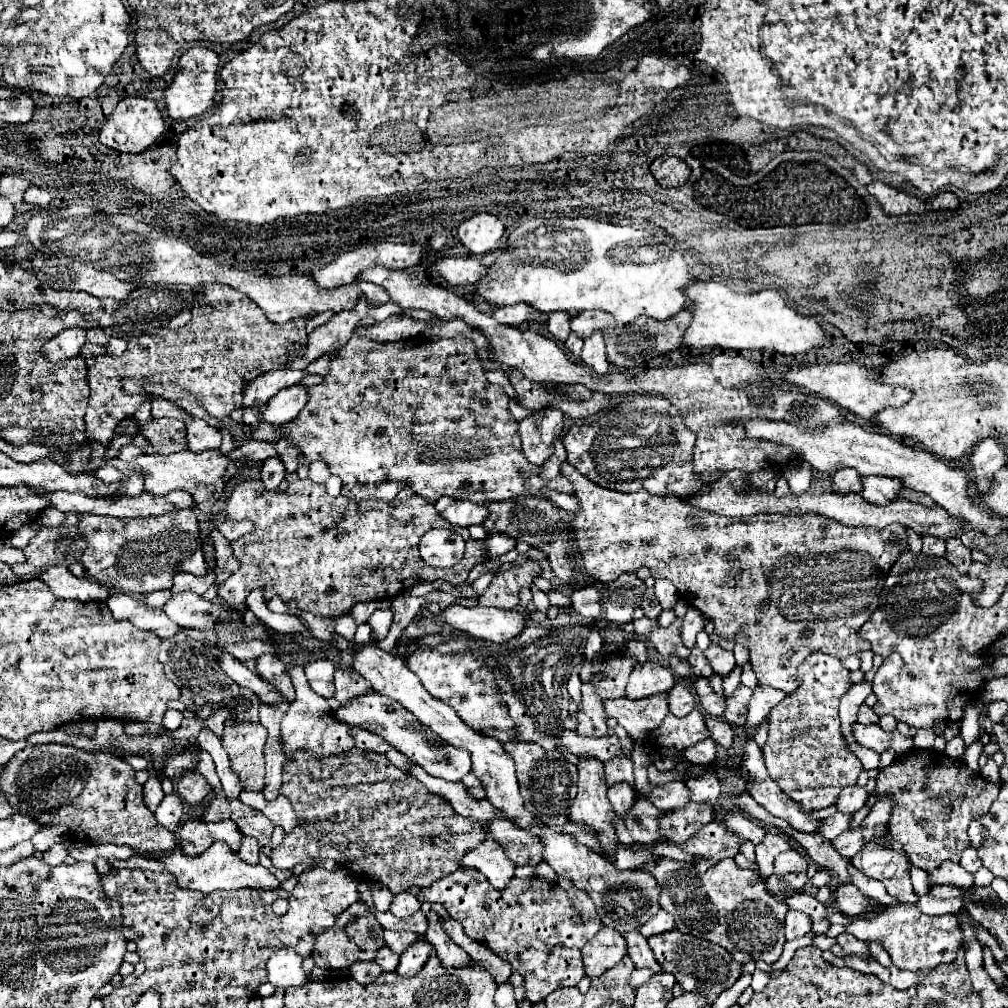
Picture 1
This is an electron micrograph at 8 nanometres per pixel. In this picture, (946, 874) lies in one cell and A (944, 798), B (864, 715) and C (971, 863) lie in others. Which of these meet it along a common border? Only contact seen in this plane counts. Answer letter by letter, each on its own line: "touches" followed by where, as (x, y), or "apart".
A: touches (942, 862)
B: apart
C: touches (964, 868)

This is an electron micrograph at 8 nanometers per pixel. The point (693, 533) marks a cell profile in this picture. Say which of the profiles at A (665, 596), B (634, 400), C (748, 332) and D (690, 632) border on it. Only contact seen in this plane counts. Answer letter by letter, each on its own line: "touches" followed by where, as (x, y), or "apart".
A: touches (672, 583)
B: touches (618, 490)
C: apart
D: touches (699, 610)

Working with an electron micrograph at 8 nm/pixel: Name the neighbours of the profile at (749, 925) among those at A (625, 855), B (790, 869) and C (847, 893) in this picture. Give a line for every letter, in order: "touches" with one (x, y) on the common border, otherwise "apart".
A: touches (646, 861)
B: touches (769, 891)
C: apart

